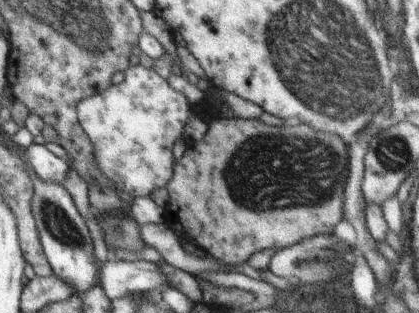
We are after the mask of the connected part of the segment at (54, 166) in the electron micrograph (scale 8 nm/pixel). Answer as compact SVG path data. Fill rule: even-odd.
M31 143L26 148L26 161L33 167L33 173L43 181L55 181L62 184L67 171L70 168L68 163L51 153L45 145Z

